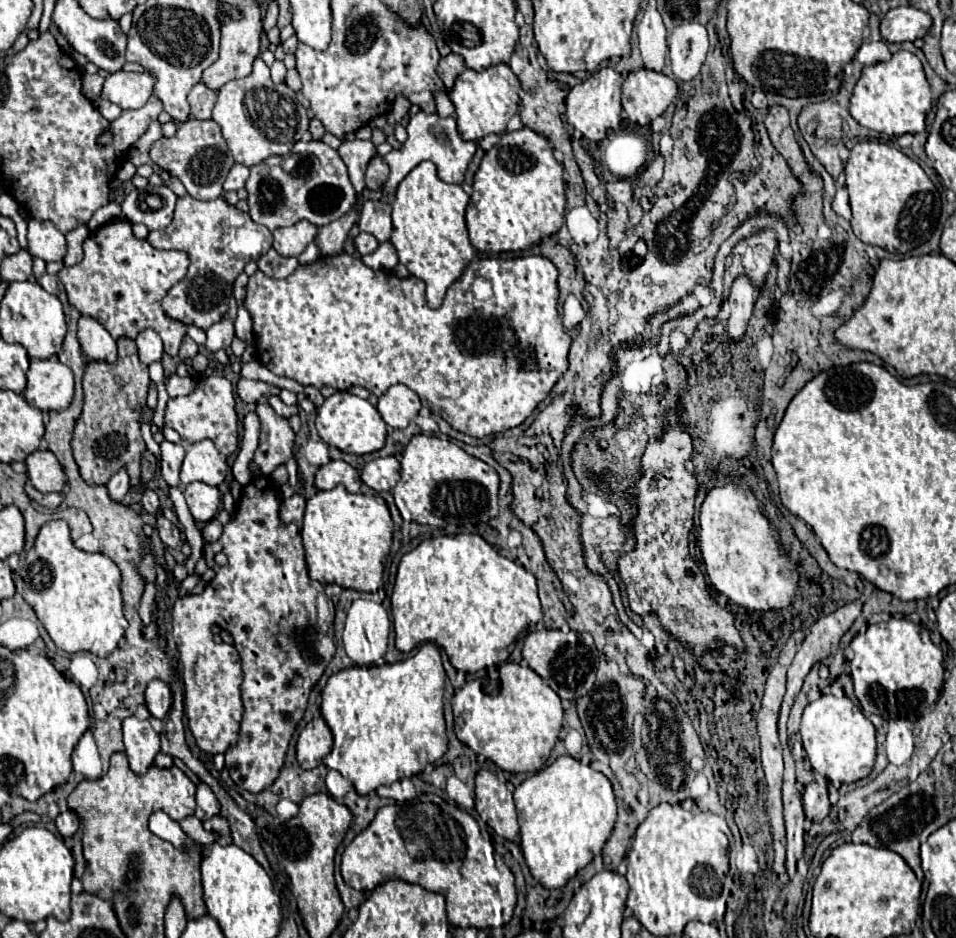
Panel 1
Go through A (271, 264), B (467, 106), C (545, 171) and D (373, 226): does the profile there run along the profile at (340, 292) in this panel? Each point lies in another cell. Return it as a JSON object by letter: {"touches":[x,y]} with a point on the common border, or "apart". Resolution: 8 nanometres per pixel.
{"A":{"touches":[273,277]},"B":"apart","C":{"touches":[486,254]},"D":"apart"}

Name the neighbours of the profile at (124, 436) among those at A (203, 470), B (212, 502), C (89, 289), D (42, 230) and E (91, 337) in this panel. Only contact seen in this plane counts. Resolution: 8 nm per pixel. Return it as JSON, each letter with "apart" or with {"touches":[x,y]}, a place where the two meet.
{"A":"apart","B":"apart","C":{"touches":[125,336]},"D":"apart","E":{"touches":[107,361]}}

